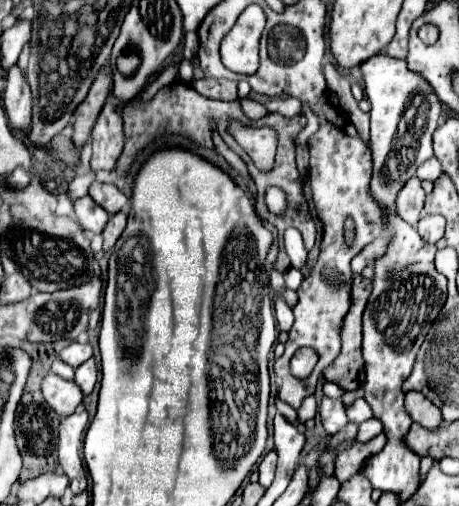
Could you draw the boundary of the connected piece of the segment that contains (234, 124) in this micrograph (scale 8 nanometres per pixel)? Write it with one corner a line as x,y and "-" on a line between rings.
229,120
227,130
235,138
235,142
249,154
249,158
261,172
269,172
273,168
277,132
271,126
253,128
253,126
245,126
237,120

